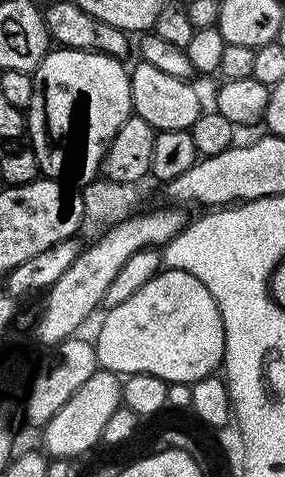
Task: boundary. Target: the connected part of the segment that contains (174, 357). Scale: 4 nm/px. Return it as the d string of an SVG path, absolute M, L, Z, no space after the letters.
M169 269L159 270L158 274L152 277L152 281L148 281L148 285L144 285L144 289L139 289L137 293L132 293L132 297L128 297L128 301L124 301L120 305L109 308L105 313L107 315L103 317L102 324L98 327L98 339L95 338L93 340L94 351L98 354L98 365L101 370L113 371L122 377L132 375L160 377L168 385L172 383L188 383L192 385L204 377L215 374L215 372L222 367L222 358L224 357L224 349L226 348L224 321L220 317L220 309L212 297L212 293L208 293L208 289L205 285L196 277L192 277L192 273L171 271Z

